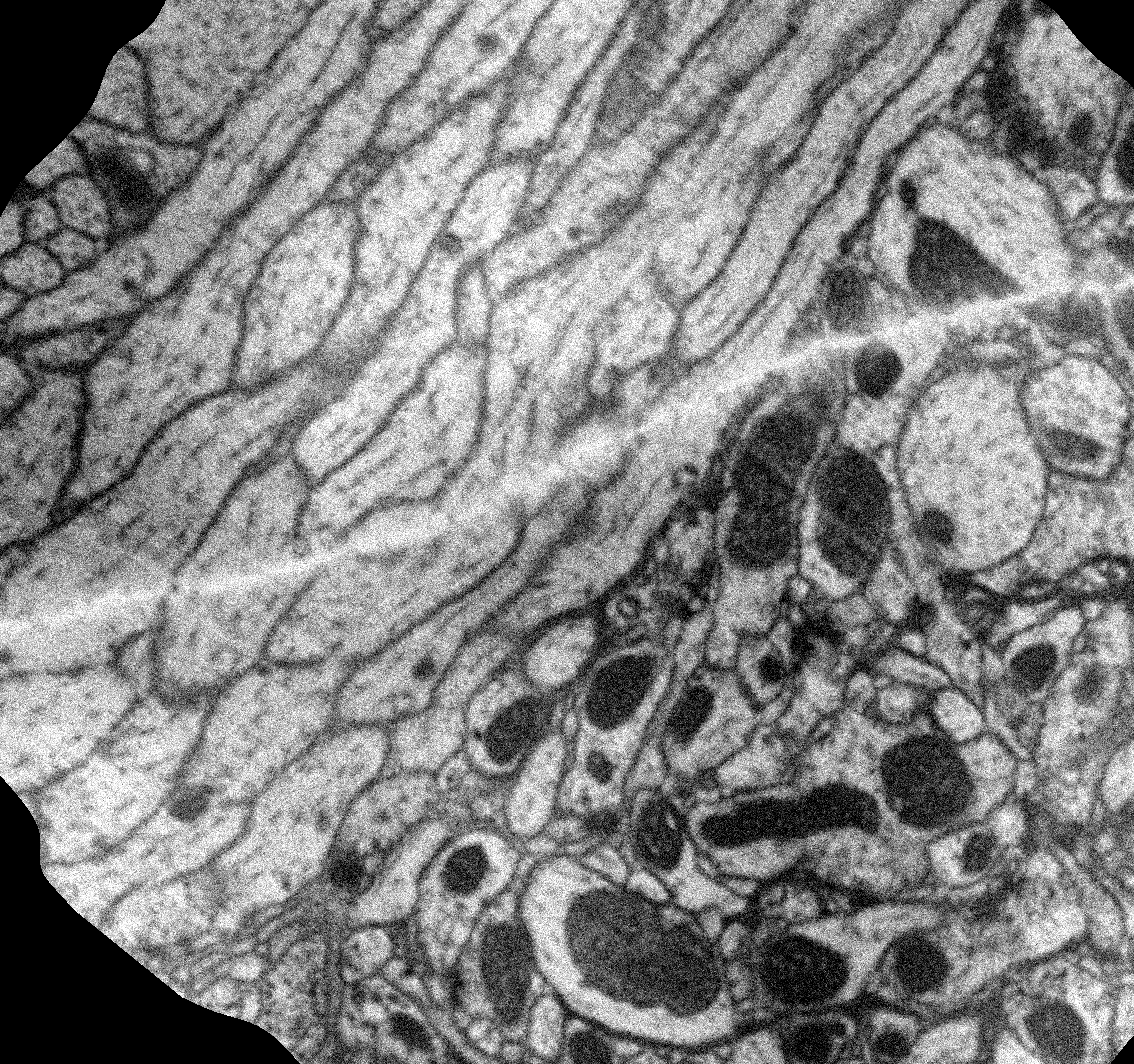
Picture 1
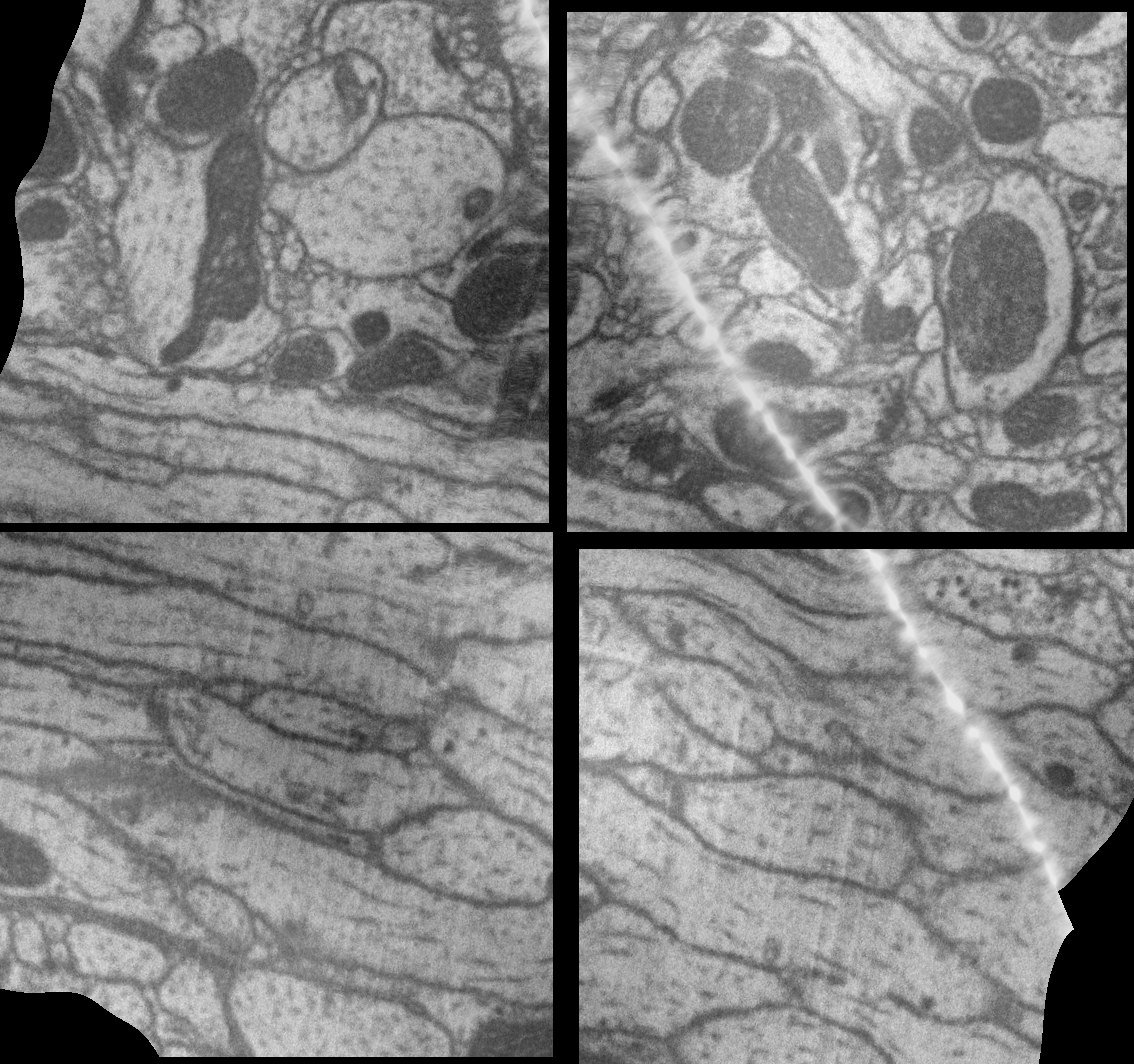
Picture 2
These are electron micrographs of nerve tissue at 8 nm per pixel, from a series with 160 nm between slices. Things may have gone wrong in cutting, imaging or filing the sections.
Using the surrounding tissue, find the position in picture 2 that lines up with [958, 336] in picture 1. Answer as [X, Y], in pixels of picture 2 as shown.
[304, 265]

